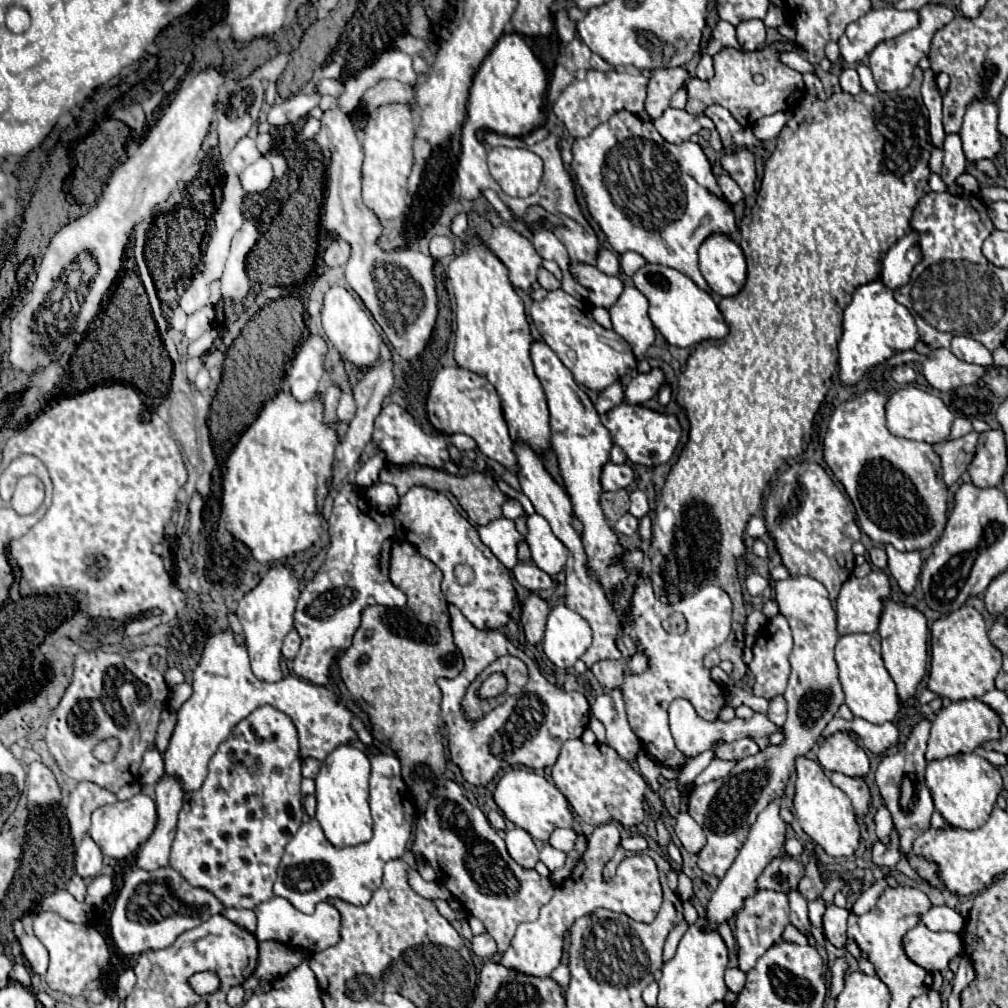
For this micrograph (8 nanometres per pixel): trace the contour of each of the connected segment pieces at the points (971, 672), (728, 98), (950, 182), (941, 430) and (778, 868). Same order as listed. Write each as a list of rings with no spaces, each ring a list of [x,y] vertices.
[[[970,605],[934,621],[932,625],[932,653],[930,653],[930,677],[928,689],[950,701],[980,699],[986,691],[994,689],[996,673],[1002,665],[1002,653],[988,637],[984,617]]]
[[[788,43],[768,45],[768,69],[766,69],[766,73],[764,73],[764,63],[758,63],[758,73],[766,75],[766,81],[762,85],[756,85],[752,81],[754,67],[752,67],[748,53],[740,53],[736,49],[722,49],[718,55],[714,55],[714,79],[701,81],[692,78],[686,85],[688,98],[685,110],[690,114],[698,114],[712,104],[722,105],[744,127],[754,125],[754,121],[764,117],[764,115],[770,115],[776,111],[790,111],[796,105],[796,101],[800,101],[804,81],[802,81],[802,75],[798,71],[794,71],[788,65],[778,61],[776,49],[778,51],[792,51],[792,47]]]
[[[950,133],[944,139],[944,167],[942,167],[942,179],[948,185],[948,193],[958,195],[960,187],[954,185],[954,179],[964,173],[966,167],[966,157],[962,151],[962,141],[958,133]]]
[[[908,387],[900,389],[890,395],[886,405],[886,425],[888,431],[896,437],[906,437],[912,441],[924,441],[924,443],[940,443],[950,435],[950,427],[954,421],[954,415],[944,405],[944,401],[936,395],[930,395],[922,389]]]
[[[788,855],[776,857],[760,873],[756,885],[758,885],[758,889],[788,893],[788,889],[798,889],[798,883],[804,875],[806,875],[804,865],[800,861],[796,861],[794,857],[788,857]]]

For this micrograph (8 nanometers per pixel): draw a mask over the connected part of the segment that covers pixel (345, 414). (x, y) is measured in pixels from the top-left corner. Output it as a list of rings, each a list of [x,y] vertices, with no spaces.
[[[344,393],[344,395],[340,397],[340,403],[338,403],[338,419],[340,419],[342,423],[350,423],[354,415],[356,415],[354,395],[352,395],[352,393]]]

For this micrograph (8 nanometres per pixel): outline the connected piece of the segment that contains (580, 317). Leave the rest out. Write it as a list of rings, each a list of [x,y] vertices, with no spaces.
[[[562,289],[550,291],[542,301],[534,301],[530,307],[530,317],[540,331],[544,343],[558,355],[558,359],[572,371],[578,385],[592,391],[604,391],[616,379],[638,367],[632,345],[624,341],[618,333],[600,327],[592,317],[592,305],[578,301]]]

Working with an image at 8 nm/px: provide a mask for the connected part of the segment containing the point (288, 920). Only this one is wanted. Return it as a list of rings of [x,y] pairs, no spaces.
[[[272,897],[266,903],[260,903],[254,907],[254,913],[258,917],[258,929],[256,939],[258,941],[280,941],[288,947],[304,947],[308,953],[322,951],[330,945],[336,945],[340,941],[340,911],[332,905],[318,905],[312,915],[296,911],[286,899]]]

